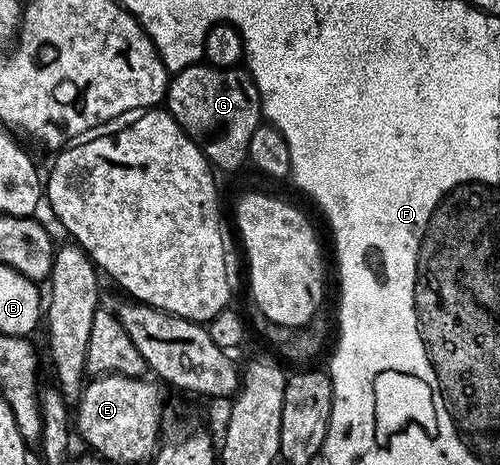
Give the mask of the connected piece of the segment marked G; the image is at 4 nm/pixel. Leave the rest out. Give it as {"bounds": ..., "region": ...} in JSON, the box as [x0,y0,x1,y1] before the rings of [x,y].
{"bounds":[165,64,263,170],"region":[[[195,64],[177,71],[169,79],[165,109],[178,122],[179,128],[188,135],[195,144],[202,149],[202,154],[211,167],[222,170],[238,170],[248,162],[248,143],[252,140],[252,132],[263,121],[262,98],[258,95],[258,89],[254,79],[242,68],[222,70],[218,66],[209,64]]]}

